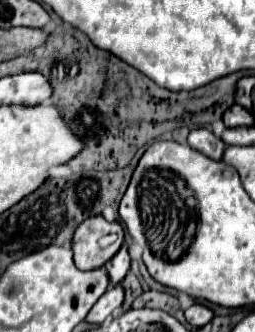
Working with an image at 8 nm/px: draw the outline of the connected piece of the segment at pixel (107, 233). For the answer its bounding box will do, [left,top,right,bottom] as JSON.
[73,215,123,269]

